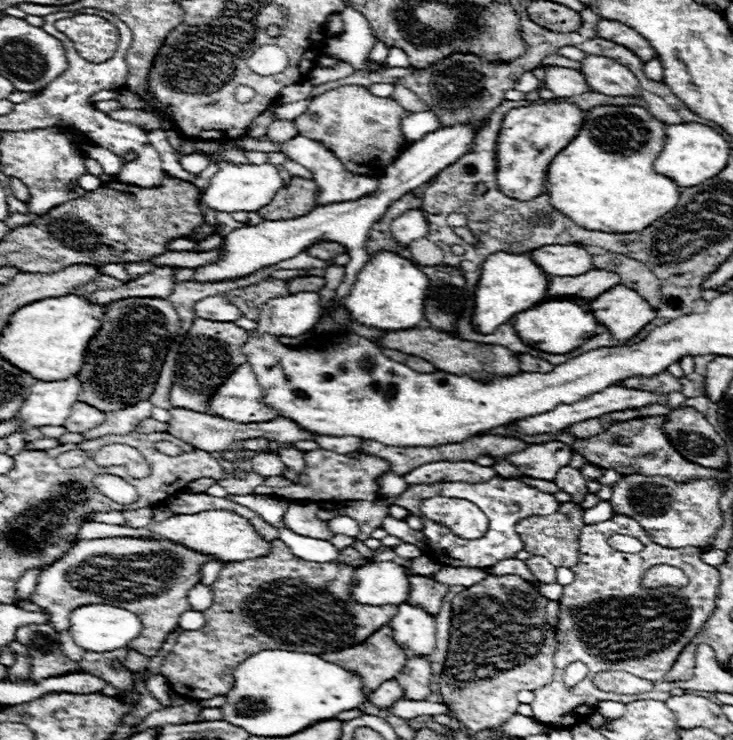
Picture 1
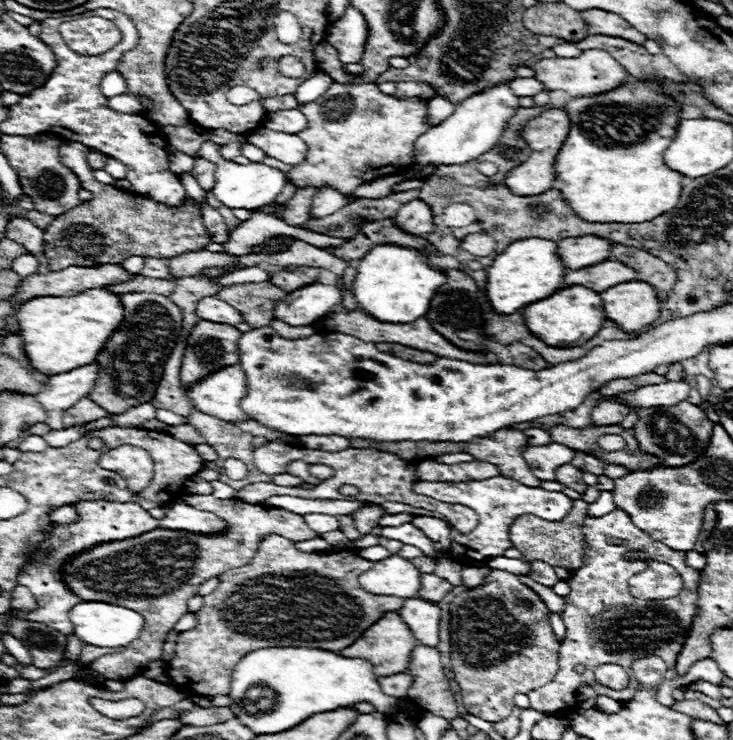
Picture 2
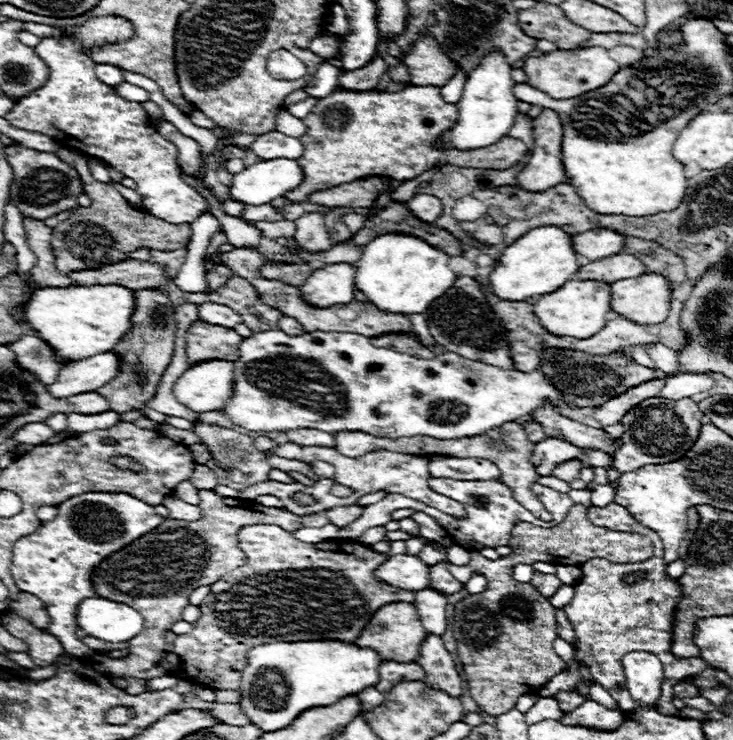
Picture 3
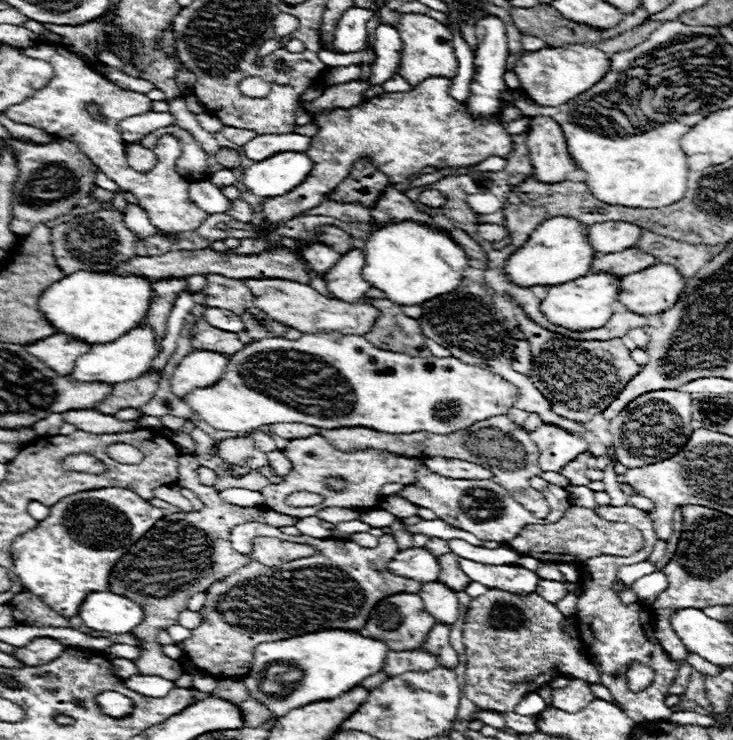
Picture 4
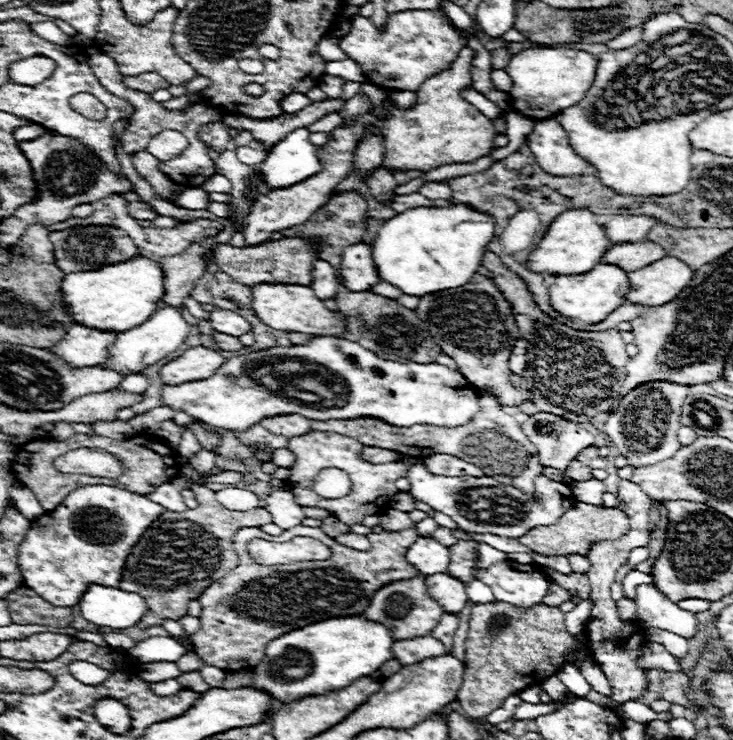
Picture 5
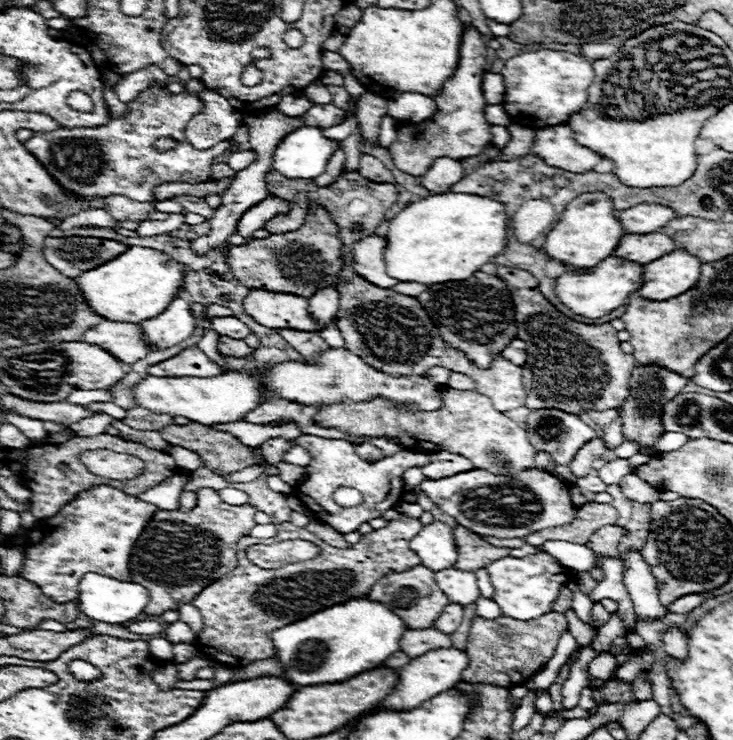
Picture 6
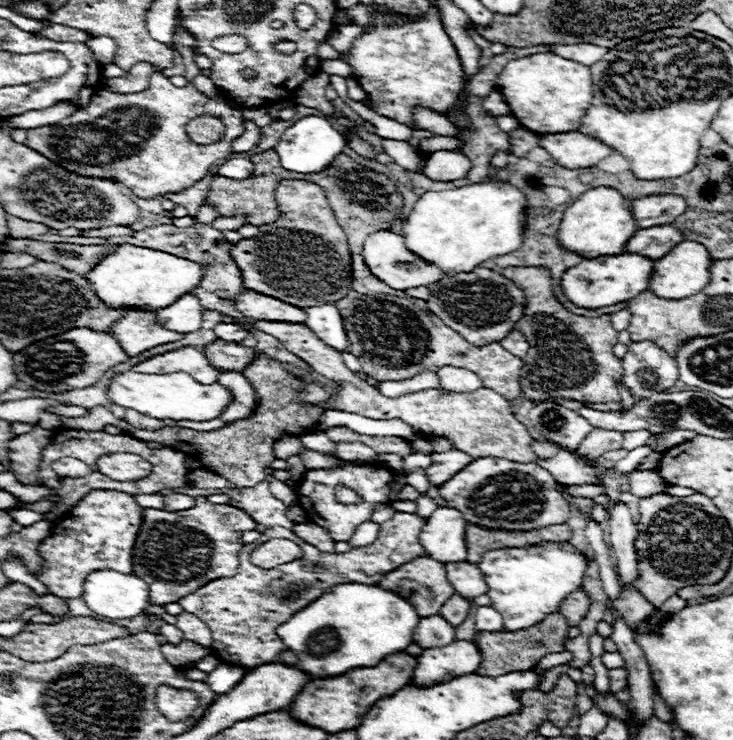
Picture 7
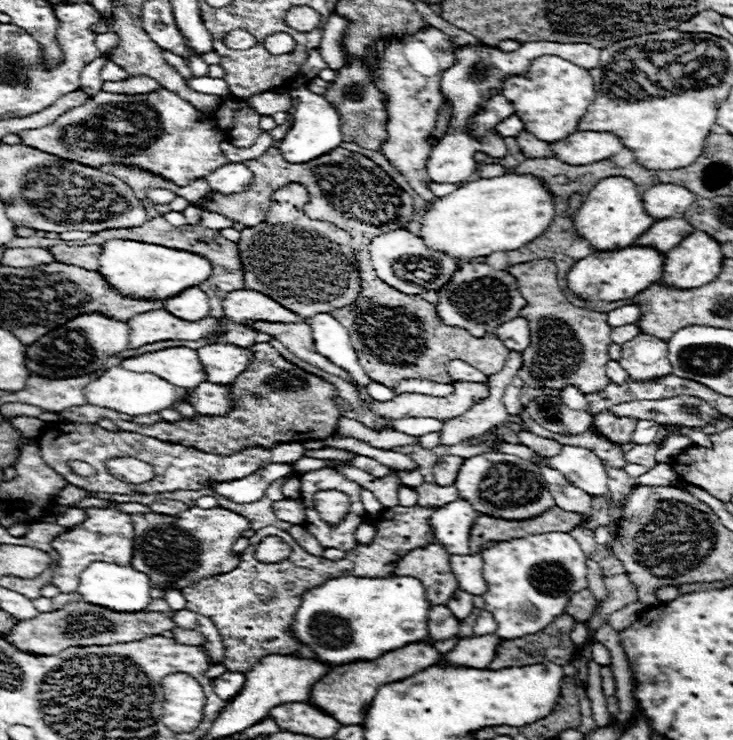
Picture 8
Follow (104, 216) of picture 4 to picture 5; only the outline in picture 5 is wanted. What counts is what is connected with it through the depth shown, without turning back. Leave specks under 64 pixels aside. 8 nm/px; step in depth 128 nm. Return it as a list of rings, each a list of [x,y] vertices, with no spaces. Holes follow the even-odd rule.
[[[74,226],[58,232],[50,232],[50,240],[54,244],[54,258],[56,266],[64,272],[82,272],[82,270],[96,270],[108,264],[118,264],[138,256],[138,248],[134,240],[116,226]]]

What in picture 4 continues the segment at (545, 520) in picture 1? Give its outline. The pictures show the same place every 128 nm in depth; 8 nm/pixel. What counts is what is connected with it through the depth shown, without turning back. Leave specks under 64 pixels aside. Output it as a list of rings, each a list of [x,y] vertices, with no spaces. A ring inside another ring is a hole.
[[[572,506],[564,514],[564,520],[548,526],[526,526],[520,530],[520,534],[510,540],[506,546],[510,546],[514,552],[520,556],[532,556],[540,562],[584,562],[592,556],[632,556],[638,552],[644,544],[644,536],[640,530],[636,530],[630,524],[620,524],[620,522],[608,522],[596,516],[590,508],[584,506]],[[488,590],[484,596],[474,598],[468,604],[468,612],[462,624],[462,640],[466,648],[466,686],[464,694],[482,710],[496,710],[496,712],[510,712],[516,704],[530,692],[546,686],[558,674],[570,674],[574,678],[590,678],[590,682],[600,682],[600,674],[586,654],[584,644],[580,638],[570,638],[562,632],[562,612],[540,598],[536,592],[532,596],[520,596],[510,592]]]

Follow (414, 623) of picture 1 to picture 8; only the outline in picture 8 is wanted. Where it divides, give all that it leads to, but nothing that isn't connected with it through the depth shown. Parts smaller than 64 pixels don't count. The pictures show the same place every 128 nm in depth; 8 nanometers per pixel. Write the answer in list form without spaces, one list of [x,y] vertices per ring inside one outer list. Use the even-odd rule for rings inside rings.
[[[450,556],[450,568],[456,576],[458,586],[468,594],[484,594],[486,582],[482,576],[482,556]]]

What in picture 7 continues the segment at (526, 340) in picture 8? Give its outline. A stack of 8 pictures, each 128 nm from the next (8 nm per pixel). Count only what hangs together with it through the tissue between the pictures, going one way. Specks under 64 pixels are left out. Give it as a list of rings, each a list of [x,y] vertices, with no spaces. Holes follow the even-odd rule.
[[[512,330],[500,344],[502,344],[504,350],[512,352],[518,358],[522,358],[528,352],[528,342],[526,342],[526,338],[518,330]]]

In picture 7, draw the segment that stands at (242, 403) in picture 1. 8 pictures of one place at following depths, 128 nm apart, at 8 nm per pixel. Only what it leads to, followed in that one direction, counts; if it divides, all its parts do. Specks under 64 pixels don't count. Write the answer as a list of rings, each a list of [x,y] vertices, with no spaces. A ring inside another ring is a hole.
[[[186,346],[174,352],[166,352],[160,356],[154,356],[142,364],[136,364],[132,368],[134,372],[142,372],[142,374],[172,374],[172,372],[186,372],[190,374],[194,380],[202,382],[202,384],[212,384],[216,382],[216,368],[210,366],[210,362],[206,360],[204,352],[194,348],[194,346]]]

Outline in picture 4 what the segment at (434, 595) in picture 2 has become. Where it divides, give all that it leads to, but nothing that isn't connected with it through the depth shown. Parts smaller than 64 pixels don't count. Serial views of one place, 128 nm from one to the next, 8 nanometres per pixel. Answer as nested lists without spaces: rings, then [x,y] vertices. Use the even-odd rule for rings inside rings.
[[[448,552],[448,554],[442,554],[438,560],[440,560],[440,576],[438,576],[440,584],[452,588],[454,592],[460,592],[470,584],[470,578],[458,568],[456,554]]]

